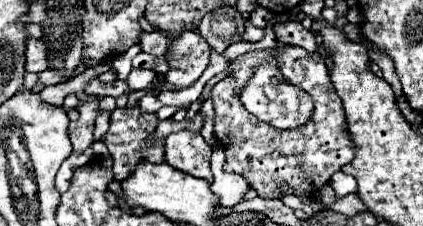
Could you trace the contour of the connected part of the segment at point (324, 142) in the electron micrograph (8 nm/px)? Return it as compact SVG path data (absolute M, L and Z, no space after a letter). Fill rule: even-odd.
M281 45L271 51L251 51L239 55L229 65L229 73L231 75L219 81L211 91L215 103L215 137L225 149L223 171L239 173L241 177L245 177L249 187L255 189L257 195L263 199L281 199L285 185L293 187L295 195L301 199L315 199L319 189L329 183L331 175L355 157L355 147L345 127L345 111L329 79L325 59L319 53L309 53L299 47ZM273 57L277 59L283 77L289 79L291 85L297 85L309 95L313 95L315 101L315 111L311 119L305 125L291 131L281 131L259 121L243 107L239 97L235 97L235 87L245 85L251 79L255 67L263 61L271 61Z

